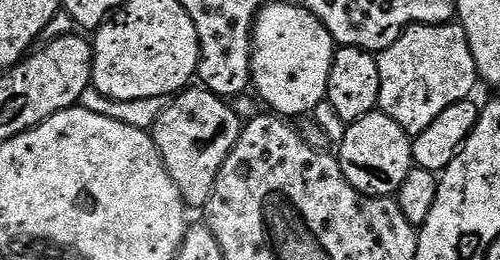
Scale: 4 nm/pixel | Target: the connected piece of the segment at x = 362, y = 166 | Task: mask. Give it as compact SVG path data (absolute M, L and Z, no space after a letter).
M376 112L361 116L361 120L350 123L343 134L343 143L337 149L337 157L341 164L341 172L345 172L345 180L357 188L357 192L369 194L373 198L389 198L398 195L401 184L405 184L405 176L413 169L411 156L412 139L398 126L388 114Z

